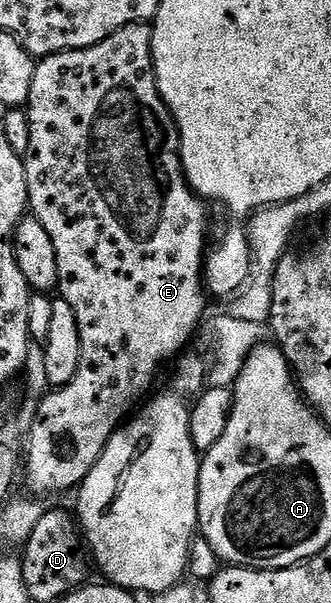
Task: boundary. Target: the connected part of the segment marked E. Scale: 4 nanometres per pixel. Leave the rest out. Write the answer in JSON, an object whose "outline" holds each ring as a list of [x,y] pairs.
{"outline":[[[145,22],[142,24],[131,24],[122,30],[118,30],[114,34],[110,34],[110,38],[106,38],[102,42],[98,42],[89,48],[82,50],[70,50],[69,52],[59,52],[53,56],[45,56],[37,63],[34,70],[34,82],[30,82],[30,98],[26,105],[28,114],[28,121],[30,122],[30,146],[28,152],[22,157],[24,162],[24,169],[26,170],[26,186],[28,187],[28,207],[31,215],[38,218],[38,222],[42,222],[43,228],[50,234],[50,239],[54,241],[54,254],[58,254],[58,278],[60,279],[60,286],[58,289],[59,295],[70,306],[70,310],[74,310],[74,318],[78,318],[78,334],[82,338],[82,358],[78,358],[78,374],[74,374],[74,378],[68,383],[63,384],[61,388],[49,391],[48,395],[44,397],[36,406],[36,417],[32,419],[28,432],[28,460],[26,456],[26,472],[28,468],[28,484],[33,488],[35,495],[40,498],[44,496],[52,496],[55,492],[68,492],[79,489],[83,484],[85,478],[90,474],[90,470],[94,470],[94,462],[98,462],[98,458],[102,458],[102,450],[106,450],[106,442],[110,442],[110,438],[116,433],[116,429],[121,427],[129,419],[130,413],[153,391],[152,383],[156,380],[156,375],[160,372],[160,367],[163,366],[167,360],[175,361],[177,357],[185,351],[184,347],[188,344],[188,339],[196,332],[196,327],[200,324],[200,319],[204,316],[204,296],[206,297],[206,285],[204,282],[204,262],[206,259],[206,244],[204,248],[204,235],[208,232],[208,208],[209,205],[201,200],[199,196],[193,192],[188,184],[188,180],[184,177],[182,170],[182,162],[180,161],[180,135],[176,129],[174,118],[170,114],[170,110],[164,104],[164,99],[160,96],[160,91],[156,85],[156,71],[152,65],[152,26],[151,23]]]}

